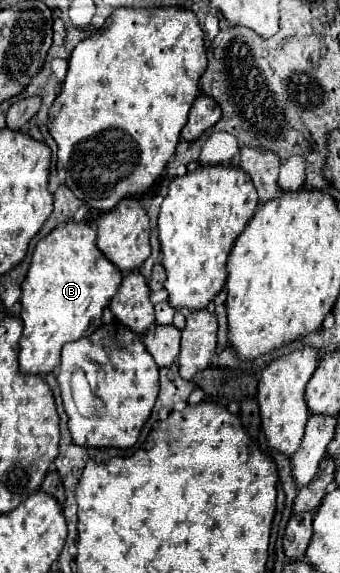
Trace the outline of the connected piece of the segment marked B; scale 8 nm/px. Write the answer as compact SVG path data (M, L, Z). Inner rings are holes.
M65 221L45 235L35 251L21 285L21 351L23 373L51 373L59 365L63 343L91 335L101 325L101 311L115 295L123 273L99 251L97 233L85 221Z

